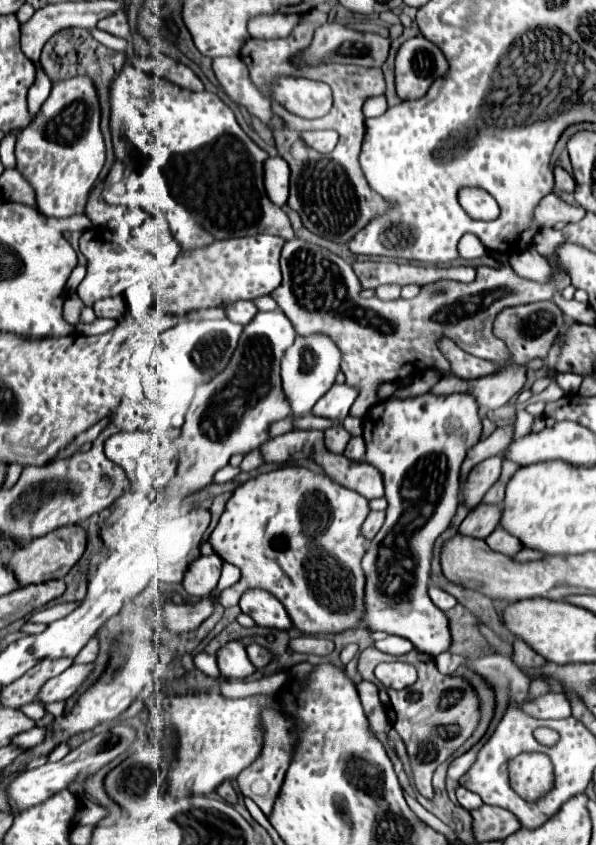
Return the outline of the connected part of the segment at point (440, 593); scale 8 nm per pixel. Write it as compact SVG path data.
M430 586L430 588L428 588L428 594L430 594L432 602L434 602L434 604L436 604L440 610L444 610L444 612L456 606L456 598L454 598L454 596L450 596L448 592L444 592L442 588Z

